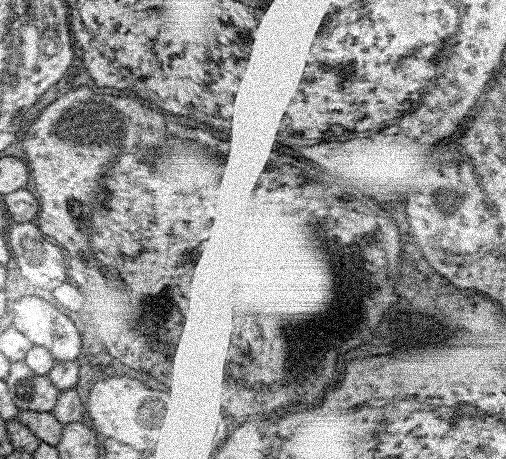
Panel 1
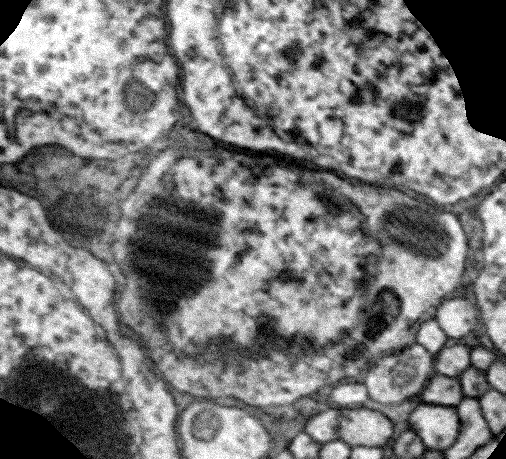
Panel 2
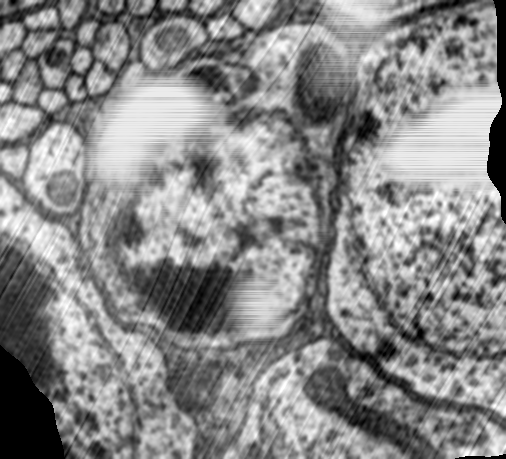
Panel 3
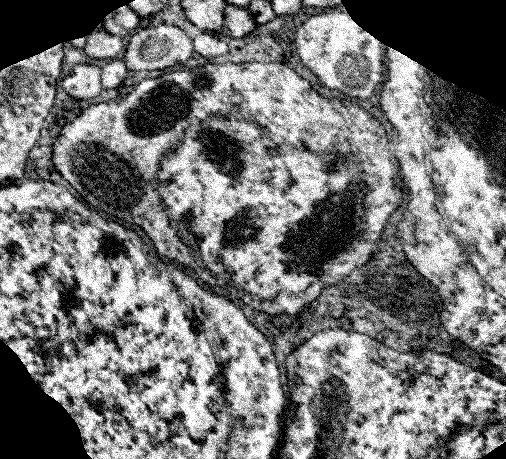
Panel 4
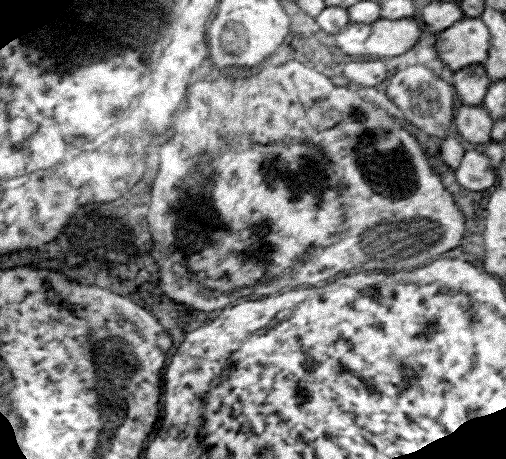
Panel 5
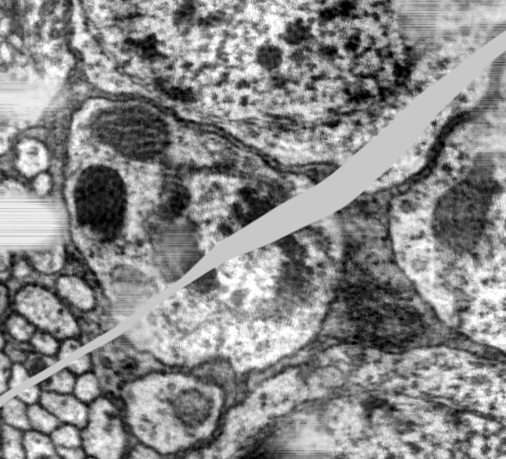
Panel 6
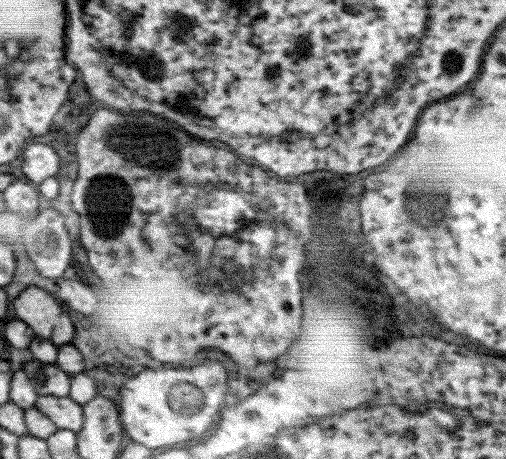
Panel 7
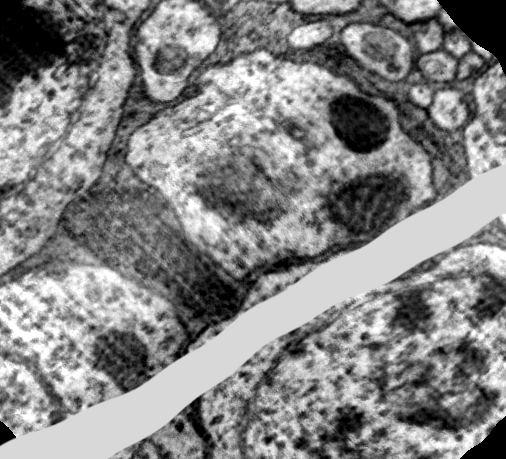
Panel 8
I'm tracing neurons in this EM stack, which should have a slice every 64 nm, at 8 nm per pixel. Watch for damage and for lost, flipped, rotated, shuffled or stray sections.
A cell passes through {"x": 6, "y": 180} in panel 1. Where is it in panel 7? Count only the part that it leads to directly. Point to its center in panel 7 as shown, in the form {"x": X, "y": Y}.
{"x": 40, "y": 162}

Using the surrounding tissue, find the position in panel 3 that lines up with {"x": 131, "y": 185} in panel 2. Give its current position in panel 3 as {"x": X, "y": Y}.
{"x": 243, "y": 357}

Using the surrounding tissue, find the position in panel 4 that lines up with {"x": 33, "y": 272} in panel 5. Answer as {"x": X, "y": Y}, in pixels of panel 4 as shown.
{"x": 437, "y": 351}

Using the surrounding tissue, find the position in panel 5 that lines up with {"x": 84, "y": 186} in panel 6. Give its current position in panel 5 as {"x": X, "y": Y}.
{"x": 411, "y": 176}

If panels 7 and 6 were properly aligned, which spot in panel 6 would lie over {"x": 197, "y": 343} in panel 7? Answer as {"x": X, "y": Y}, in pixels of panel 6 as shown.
{"x": 203, "y": 343}

